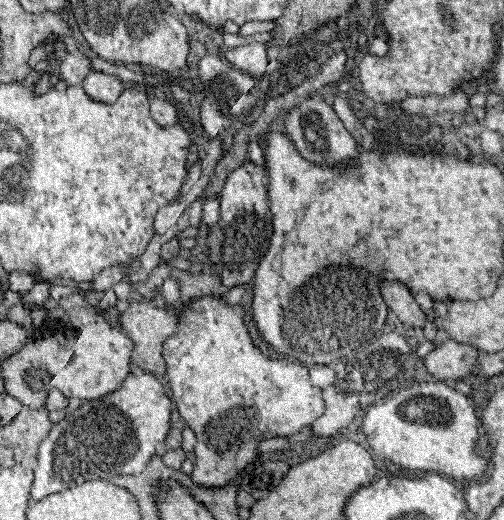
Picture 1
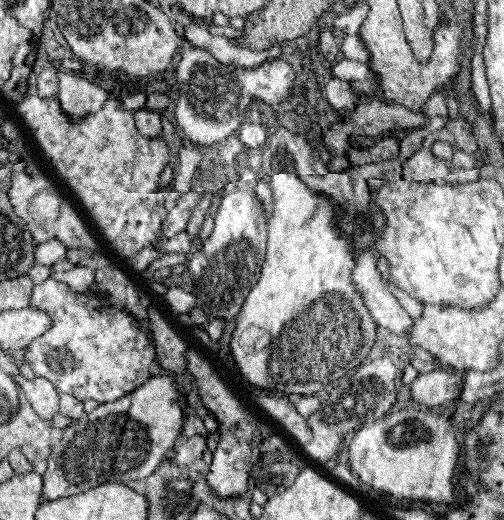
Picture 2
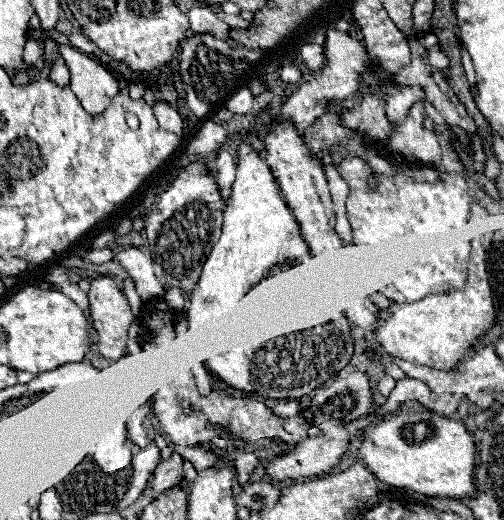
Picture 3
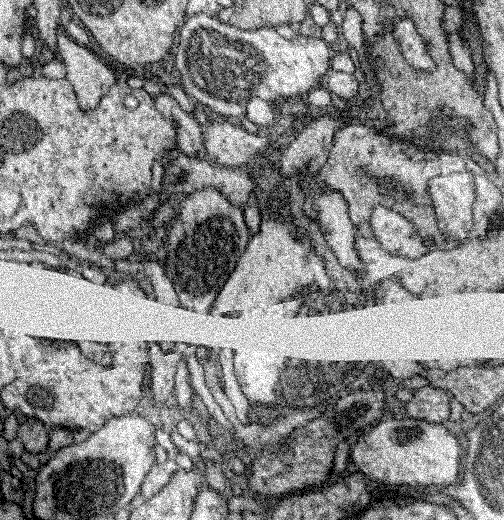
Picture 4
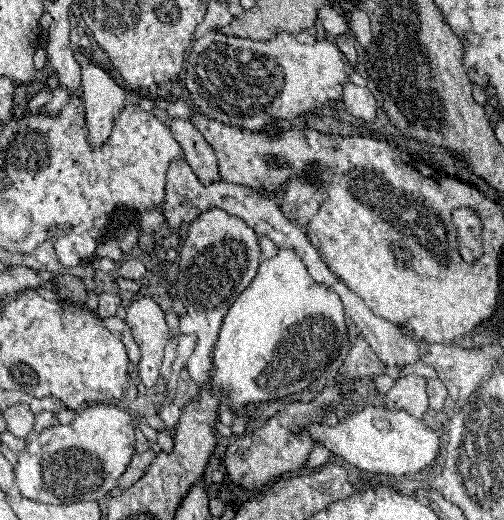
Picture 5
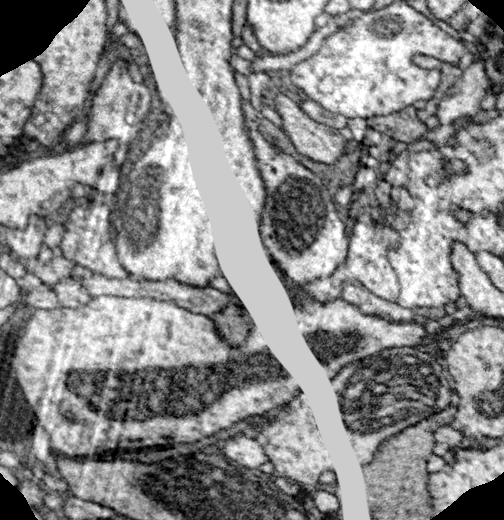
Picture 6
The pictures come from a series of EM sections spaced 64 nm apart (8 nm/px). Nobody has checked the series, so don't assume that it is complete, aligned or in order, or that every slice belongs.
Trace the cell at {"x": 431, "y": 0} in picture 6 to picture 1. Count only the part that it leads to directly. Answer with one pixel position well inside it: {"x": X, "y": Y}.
{"x": 4, "y": 338}

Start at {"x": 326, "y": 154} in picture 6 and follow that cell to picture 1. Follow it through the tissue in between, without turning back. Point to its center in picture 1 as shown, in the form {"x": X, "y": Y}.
{"x": 148, "y": 326}

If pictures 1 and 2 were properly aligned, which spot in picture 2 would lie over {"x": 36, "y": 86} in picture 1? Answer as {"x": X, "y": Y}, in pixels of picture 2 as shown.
{"x": 14, "y": 91}

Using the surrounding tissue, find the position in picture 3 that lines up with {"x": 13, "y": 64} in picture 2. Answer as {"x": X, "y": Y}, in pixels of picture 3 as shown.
{"x": 28, "y": 40}

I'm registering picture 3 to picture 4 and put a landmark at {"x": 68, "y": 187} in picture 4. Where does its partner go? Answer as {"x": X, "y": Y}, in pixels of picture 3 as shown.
{"x": 75, "y": 217}

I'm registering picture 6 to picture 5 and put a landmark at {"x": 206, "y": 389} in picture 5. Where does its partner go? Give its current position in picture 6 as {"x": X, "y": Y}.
{"x": 230, "y": 123}

